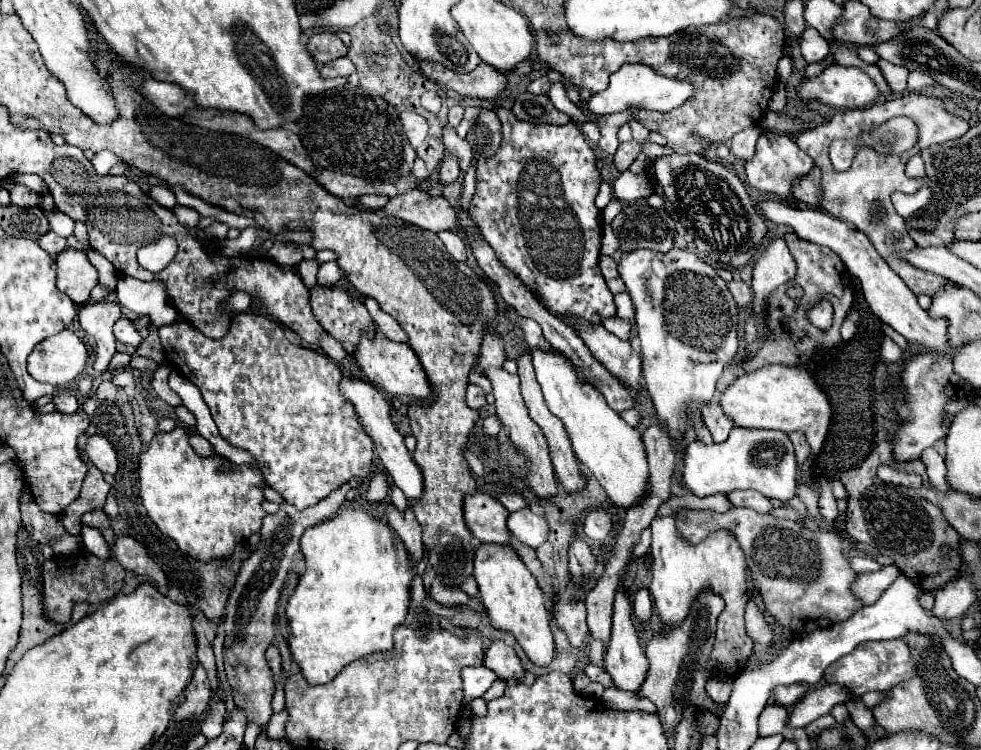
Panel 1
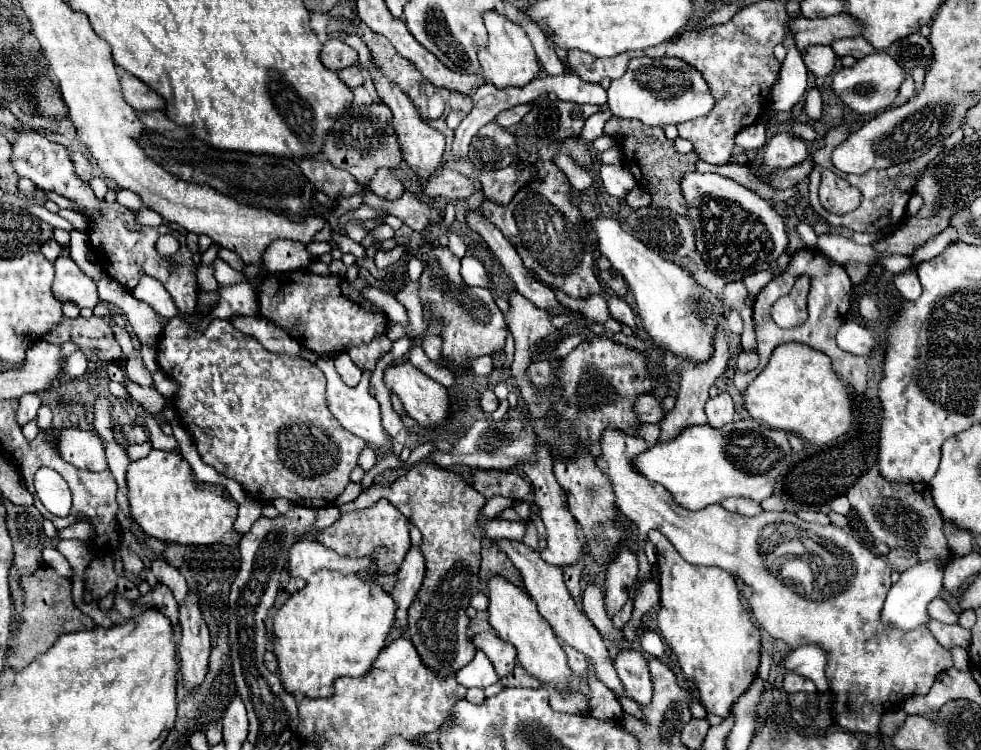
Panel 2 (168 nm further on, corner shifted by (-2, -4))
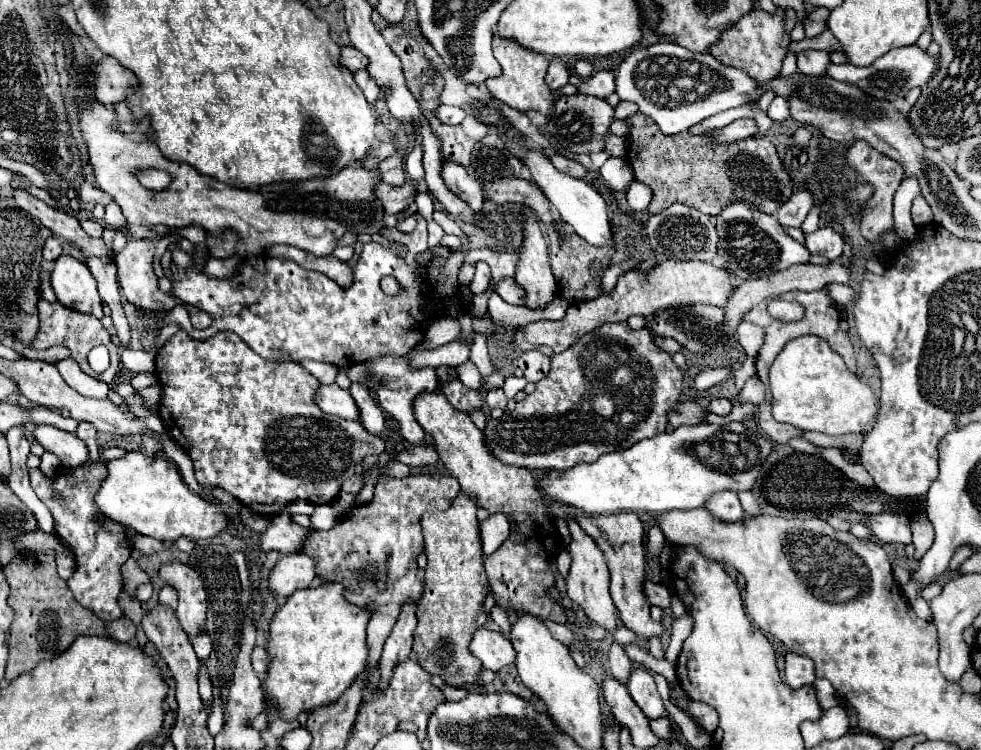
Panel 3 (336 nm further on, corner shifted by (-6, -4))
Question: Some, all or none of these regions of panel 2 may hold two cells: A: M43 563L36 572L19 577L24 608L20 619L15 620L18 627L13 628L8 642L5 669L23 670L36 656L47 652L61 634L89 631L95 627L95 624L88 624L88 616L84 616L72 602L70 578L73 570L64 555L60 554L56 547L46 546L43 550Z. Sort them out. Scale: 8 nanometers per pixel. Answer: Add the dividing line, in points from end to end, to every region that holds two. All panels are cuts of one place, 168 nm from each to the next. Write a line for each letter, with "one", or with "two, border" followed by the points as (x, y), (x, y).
A: two, border (44, 564), (48, 564), (60, 576), (69, 579)

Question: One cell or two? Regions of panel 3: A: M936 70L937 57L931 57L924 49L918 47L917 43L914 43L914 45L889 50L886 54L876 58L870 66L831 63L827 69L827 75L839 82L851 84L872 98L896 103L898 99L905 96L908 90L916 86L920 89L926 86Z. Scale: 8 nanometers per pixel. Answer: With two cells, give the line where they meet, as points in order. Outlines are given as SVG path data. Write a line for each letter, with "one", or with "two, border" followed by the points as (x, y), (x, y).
A: one

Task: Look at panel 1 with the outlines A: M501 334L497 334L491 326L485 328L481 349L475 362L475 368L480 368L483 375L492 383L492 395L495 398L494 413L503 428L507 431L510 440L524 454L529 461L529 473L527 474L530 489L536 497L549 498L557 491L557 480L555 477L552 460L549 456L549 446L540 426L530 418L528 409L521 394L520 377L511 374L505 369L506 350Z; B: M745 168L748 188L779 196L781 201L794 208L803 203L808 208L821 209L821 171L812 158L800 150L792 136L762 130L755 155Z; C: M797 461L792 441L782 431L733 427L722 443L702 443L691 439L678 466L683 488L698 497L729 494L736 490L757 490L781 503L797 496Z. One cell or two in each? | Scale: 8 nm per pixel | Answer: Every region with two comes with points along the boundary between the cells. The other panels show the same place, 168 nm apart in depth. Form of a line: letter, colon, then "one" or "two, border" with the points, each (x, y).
A: one
B: two, border (814, 164), (809, 171), (792, 185), (792, 195), (799, 202)
C: one

